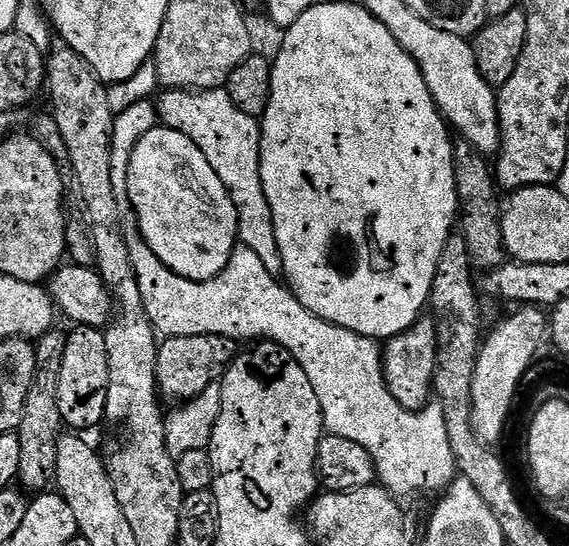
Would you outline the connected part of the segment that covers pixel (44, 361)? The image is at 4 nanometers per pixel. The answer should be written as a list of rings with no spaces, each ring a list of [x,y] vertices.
[[[49,331],[35,342],[36,374],[24,400],[22,423],[18,430],[22,443],[22,455],[18,459],[18,481],[32,495],[45,492],[55,482],[58,439],[66,429],[62,411],[58,407],[58,375],[62,371],[62,358],[66,356],[66,336],[63,332],[56,332]]]

